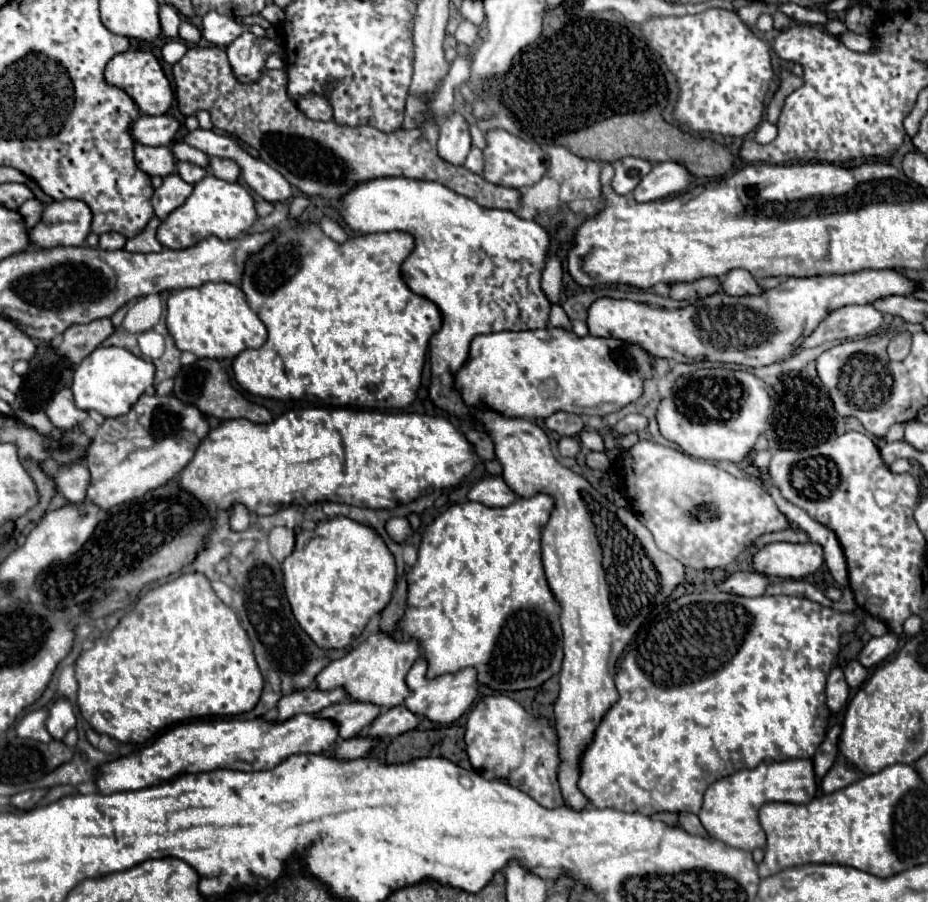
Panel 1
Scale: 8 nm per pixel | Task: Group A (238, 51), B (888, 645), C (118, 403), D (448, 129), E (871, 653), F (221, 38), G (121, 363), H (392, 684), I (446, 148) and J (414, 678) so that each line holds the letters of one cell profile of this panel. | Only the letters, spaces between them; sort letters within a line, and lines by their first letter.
A
B E
C G
D I
F
H
J

